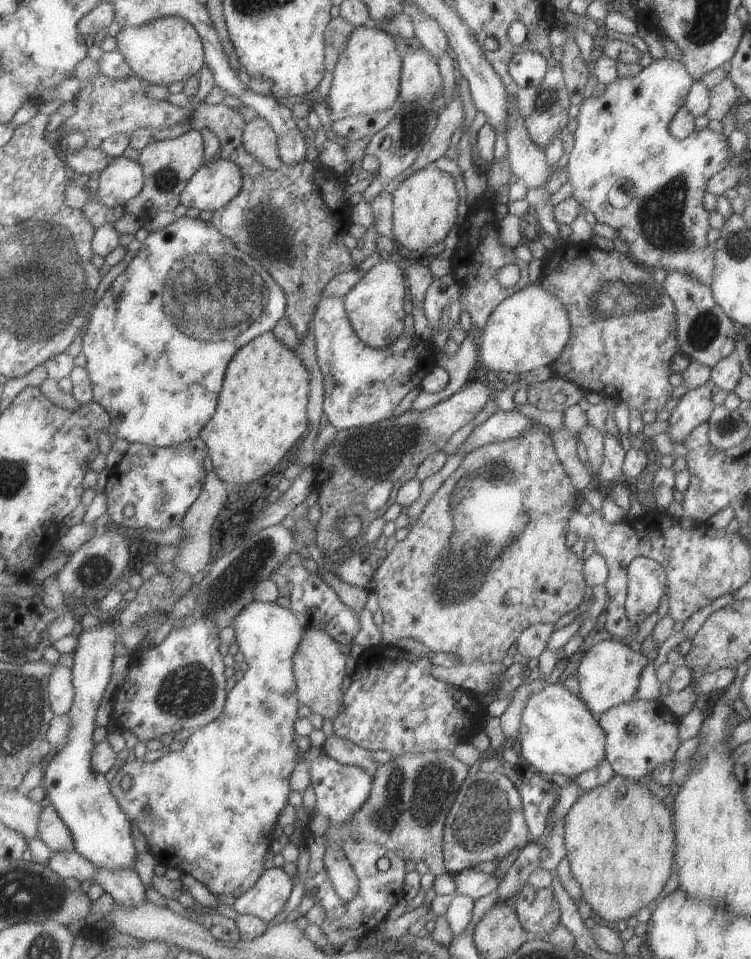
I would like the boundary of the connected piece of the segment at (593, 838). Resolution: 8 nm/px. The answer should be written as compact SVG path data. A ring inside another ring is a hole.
M614 775L603 786L579 793L565 821L565 847L569 864L590 910L605 922L614 924L618 920L627 921L640 908L654 904L672 873L675 846L671 816L657 797L637 781Z

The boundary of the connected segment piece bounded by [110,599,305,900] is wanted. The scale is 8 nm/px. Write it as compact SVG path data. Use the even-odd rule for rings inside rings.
M253 599L251 603L244 606L239 614L234 618L231 626L236 630L237 640L240 652L245 656L244 677L228 692L228 703L226 704L223 714L216 718L207 726L195 729L191 736L186 740L180 751L166 752L163 757L154 762L147 760L135 759L128 760L118 770L116 776L110 782L112 784L113 794L120 801L124 811L128 813L129 818L144 834L148 849L157 860L157 863L163 863L165 866L178 867L181 872L190 874L197 879L213 894L217 895L220 900L225 894L231 894L234 899L243 896L246 892L252 890L260 882L261 876L264 875L265 856L273 844L273 832L277 828L277 820L281 810L288 804L288 798L293 791L290 783L290 776L293 774L297 763L301 760L300 754L295 744L295 722L299 718L300 696L297 690L296 672L294 671L294 656L300 647L304 635L304 621L301 616L292 610L283 608L275 602L263 602ZM123 778L131 778L132 783L126 790L123 788Z

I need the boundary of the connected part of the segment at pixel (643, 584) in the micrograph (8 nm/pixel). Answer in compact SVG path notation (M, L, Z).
M637 557L625 570L624 613L634 625L643 622L666 594L665 569L653 559Z

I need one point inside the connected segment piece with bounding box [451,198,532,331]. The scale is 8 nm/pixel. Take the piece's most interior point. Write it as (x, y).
(480, 252)

